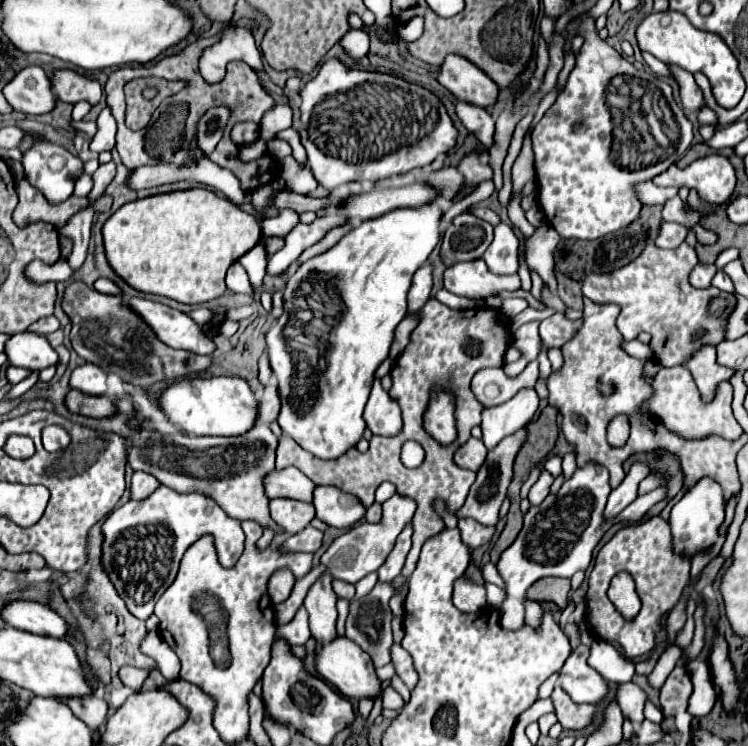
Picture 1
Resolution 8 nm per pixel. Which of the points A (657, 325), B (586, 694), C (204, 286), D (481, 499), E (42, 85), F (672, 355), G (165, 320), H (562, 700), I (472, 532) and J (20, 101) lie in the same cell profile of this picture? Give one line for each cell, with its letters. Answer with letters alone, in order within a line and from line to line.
A F
B
C
D
E J
G
H
I

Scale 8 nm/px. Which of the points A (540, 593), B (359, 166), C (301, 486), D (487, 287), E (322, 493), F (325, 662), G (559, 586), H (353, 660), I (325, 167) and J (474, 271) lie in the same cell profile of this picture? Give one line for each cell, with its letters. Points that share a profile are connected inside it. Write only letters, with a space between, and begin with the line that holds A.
A G
B I
C
D J
E
F H

